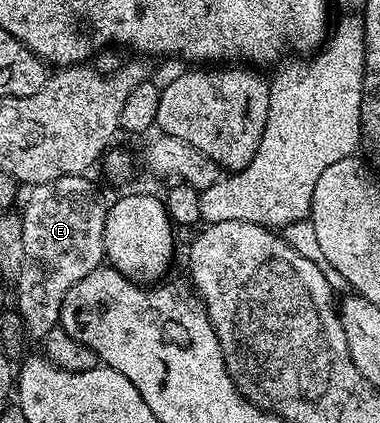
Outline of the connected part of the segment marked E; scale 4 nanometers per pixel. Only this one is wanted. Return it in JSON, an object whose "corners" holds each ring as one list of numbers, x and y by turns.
{"corners":[[84,175,60,177,52,182,35,184,29,191,31,193,21,214,23,261,16,276,16,310,25,324,27,336,40,341,59,324,61,307,71,288,103,264,106,257,104,233,107,208,97,187]]}

